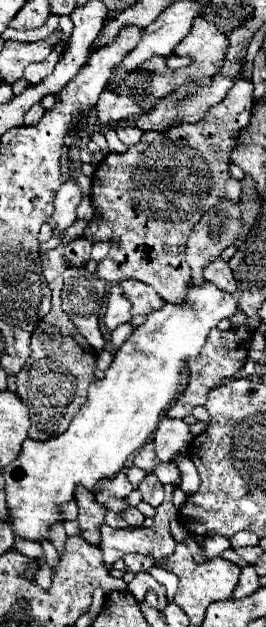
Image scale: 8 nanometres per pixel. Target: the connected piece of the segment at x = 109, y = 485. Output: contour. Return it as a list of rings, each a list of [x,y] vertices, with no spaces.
[[[122,468],[112,480],[104,480],[104,484],[100,484],[100,494],[96,492],[96,500],[100,504],[104,504],[104,508],[114,510],[116,514],[120,514],[122,510],[128,508],[124,498],[130,492],[132,492],[132,484],[126,478],[126,468]]]

